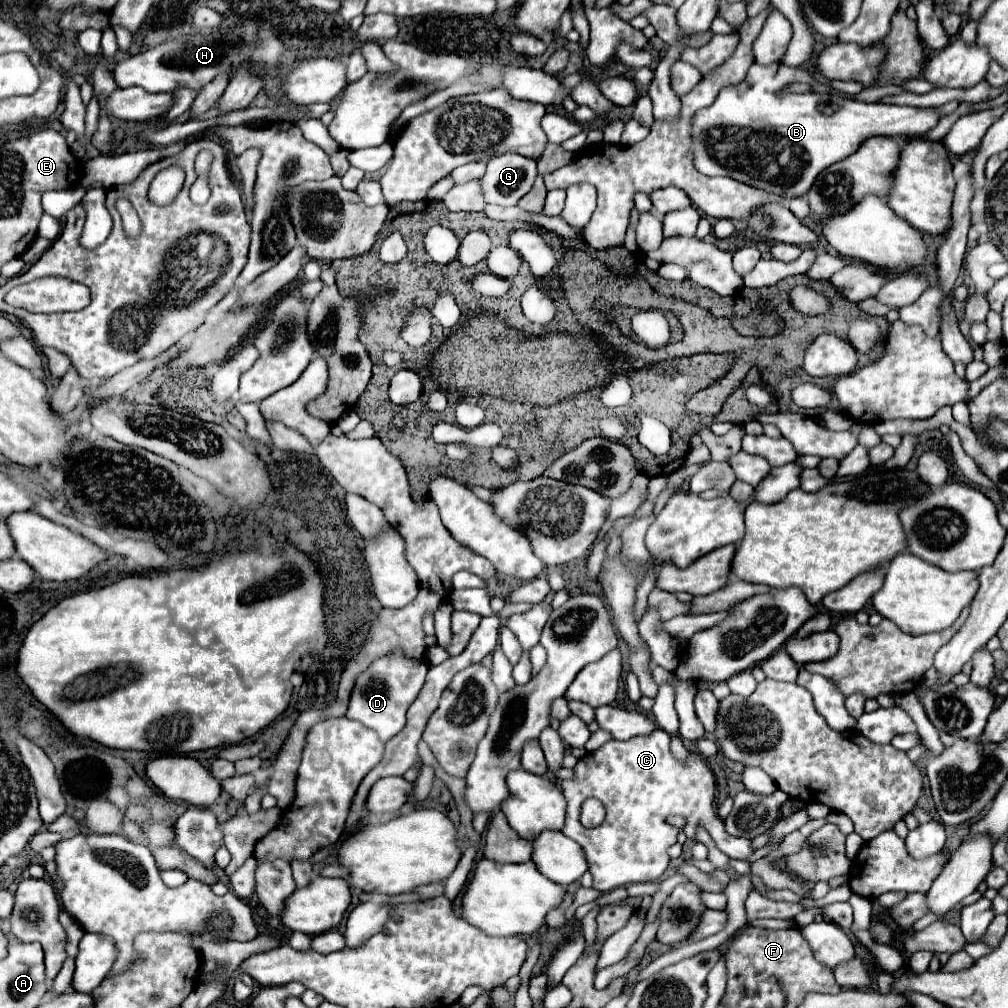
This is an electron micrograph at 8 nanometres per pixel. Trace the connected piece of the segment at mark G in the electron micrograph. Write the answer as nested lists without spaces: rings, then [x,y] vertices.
[[[502,154],[488,160],[488,170],[482,176],[484,198],[488,204],[514,206],[530,192],[538,176],[536,162],[520,154]]]

